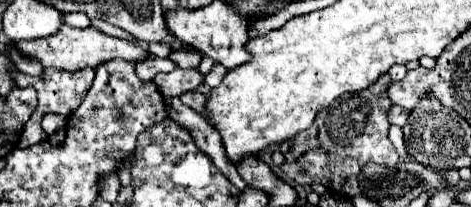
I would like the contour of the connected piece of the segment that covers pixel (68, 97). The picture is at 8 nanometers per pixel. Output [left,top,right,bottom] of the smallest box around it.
[16,69,94,117]

